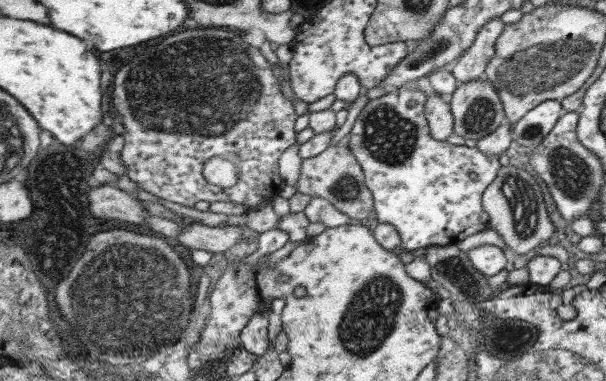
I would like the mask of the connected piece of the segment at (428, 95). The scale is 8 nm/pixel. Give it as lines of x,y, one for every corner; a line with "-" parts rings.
424,87
425,100
424,117
430,138
436,141
446,141
453,133
453,118
449,112
449,106
436,92

